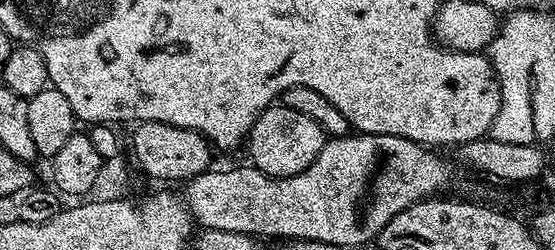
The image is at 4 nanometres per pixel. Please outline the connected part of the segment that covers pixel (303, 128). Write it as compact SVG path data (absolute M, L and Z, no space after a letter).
M283 106L267 108L254 122L246 137L246 149L252 155L251 167L268 176L293 176L310 166L324 149L326 137L322 126L298 110Z

